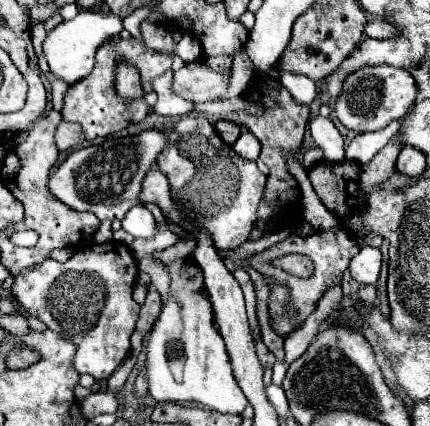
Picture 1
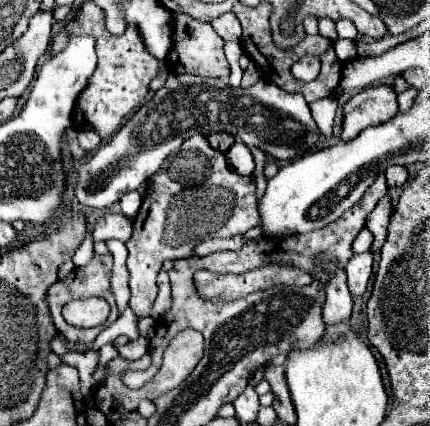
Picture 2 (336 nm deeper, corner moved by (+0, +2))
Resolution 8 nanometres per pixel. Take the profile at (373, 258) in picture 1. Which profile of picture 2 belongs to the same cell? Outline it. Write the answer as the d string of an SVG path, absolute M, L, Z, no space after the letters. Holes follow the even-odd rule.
M372 252L354 254L350 262L346 264L346 276L348 276L348 288L354 296L362 296L366 292L368 280L372 276Z

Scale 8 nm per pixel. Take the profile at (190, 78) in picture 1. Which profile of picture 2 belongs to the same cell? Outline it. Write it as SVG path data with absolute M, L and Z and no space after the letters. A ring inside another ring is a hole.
M312 54L302 56L302 60L294 62L292 74L294 74L294 78L298 78L302 82L312 82L320 74L320 58L312 56Z

